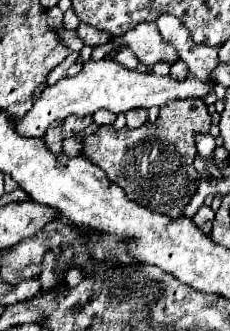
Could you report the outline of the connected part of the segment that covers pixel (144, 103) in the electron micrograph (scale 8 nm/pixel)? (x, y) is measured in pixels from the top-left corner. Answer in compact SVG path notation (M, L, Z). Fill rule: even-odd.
M100 60L100 62L86 62L74 78L62 78L54 86L48 86L40 100L34 102L32 110L16 122L16 132L30 138L42 138L46 128L54 120L64 120L72 114L76 116L90 116L96 110L110 110L114 114L128 112L134 108L152 108L162 106L174 98L204 98L208 92L214 92L214 82L200 84L200 80L184 78L172 80L170 76L156 76L156 74L142 74L136 70L124 68L120 62L114 60Z

